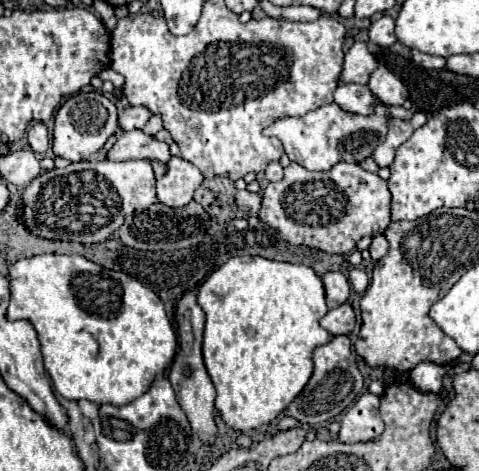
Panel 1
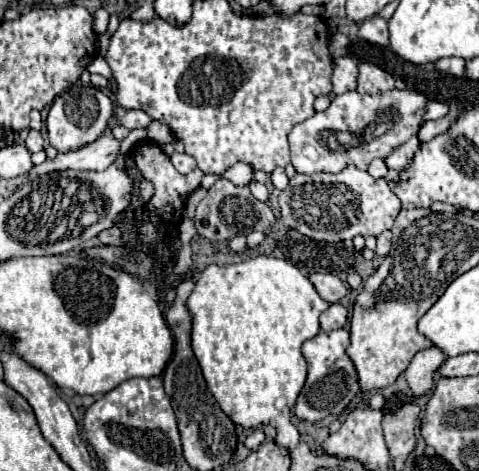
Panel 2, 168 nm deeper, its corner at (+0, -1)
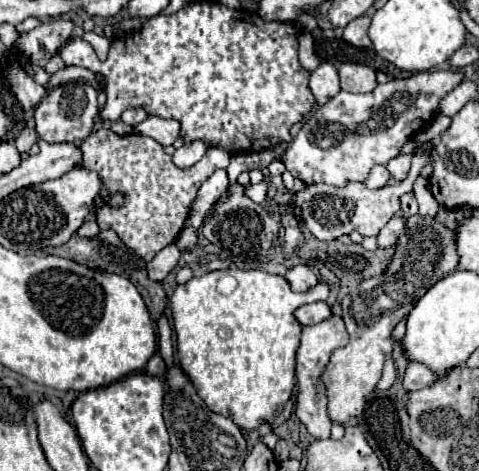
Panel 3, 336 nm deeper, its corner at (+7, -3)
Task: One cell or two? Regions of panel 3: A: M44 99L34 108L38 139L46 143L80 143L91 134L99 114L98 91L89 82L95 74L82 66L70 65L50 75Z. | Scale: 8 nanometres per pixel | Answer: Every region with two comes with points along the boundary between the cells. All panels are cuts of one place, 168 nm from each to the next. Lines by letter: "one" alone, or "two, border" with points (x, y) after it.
A: two, border (88, 82), (73, 80), (60, 83), (48, 89)

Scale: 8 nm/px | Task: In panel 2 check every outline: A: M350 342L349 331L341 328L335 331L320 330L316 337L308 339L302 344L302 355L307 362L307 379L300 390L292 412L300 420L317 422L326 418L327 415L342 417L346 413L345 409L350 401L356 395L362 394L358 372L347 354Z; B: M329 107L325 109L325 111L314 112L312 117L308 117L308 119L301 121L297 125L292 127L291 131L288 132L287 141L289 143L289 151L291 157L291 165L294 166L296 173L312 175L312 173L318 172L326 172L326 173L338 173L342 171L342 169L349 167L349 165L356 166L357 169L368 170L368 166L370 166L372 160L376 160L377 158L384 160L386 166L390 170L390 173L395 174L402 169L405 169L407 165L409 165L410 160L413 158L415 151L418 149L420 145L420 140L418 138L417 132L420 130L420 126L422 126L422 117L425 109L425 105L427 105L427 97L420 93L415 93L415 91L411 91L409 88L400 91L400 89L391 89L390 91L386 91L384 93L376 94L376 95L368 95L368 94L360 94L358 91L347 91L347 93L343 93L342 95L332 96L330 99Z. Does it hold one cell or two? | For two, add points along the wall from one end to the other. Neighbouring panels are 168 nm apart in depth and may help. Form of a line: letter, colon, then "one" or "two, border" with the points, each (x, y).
A: one
B: two, border (416, 134), (396, 146), (382, 159)

